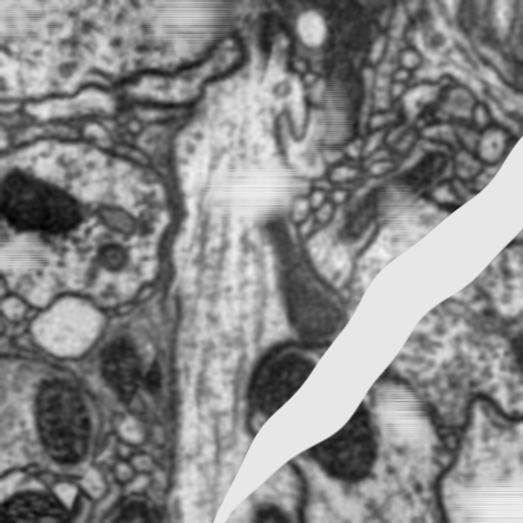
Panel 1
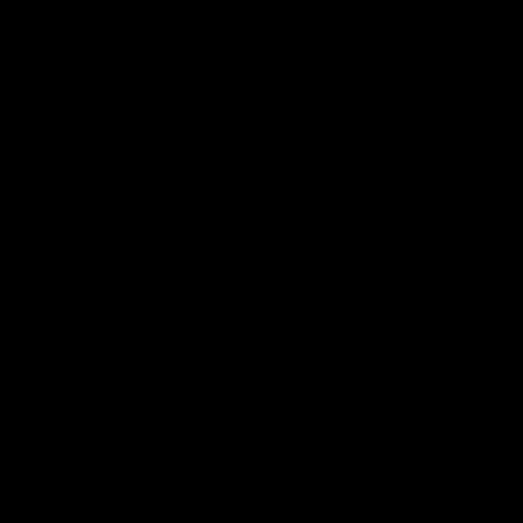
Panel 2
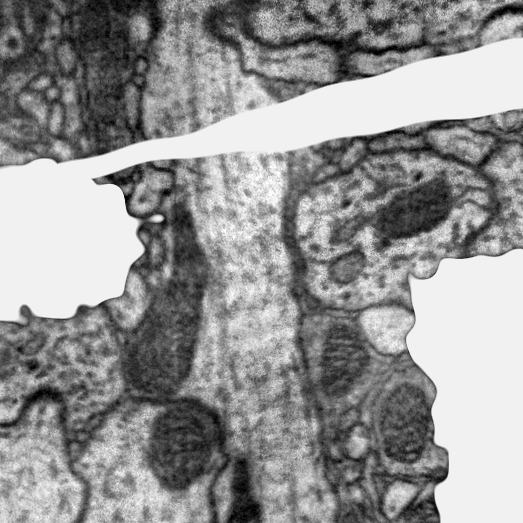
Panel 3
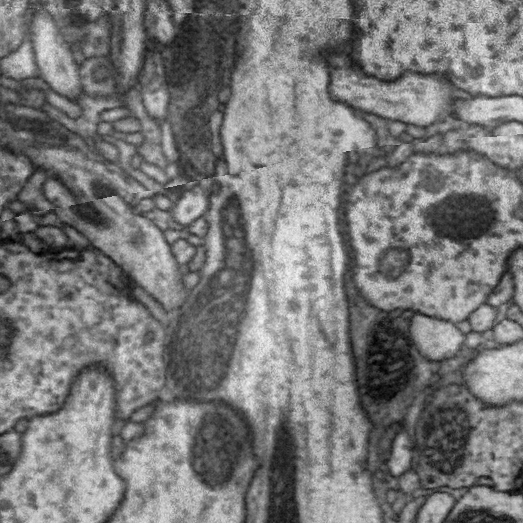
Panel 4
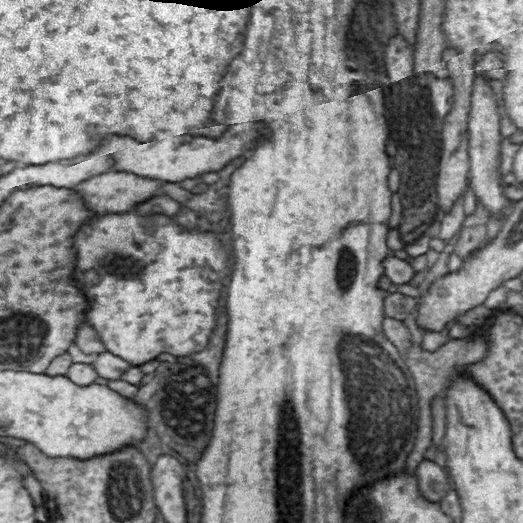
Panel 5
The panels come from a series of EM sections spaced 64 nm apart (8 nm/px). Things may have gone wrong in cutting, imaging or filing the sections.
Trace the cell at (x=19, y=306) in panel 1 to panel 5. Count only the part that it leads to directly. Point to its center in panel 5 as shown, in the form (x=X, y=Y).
(x=110, y=367)

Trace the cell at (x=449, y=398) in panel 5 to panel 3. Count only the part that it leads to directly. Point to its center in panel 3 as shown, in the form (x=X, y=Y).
(x=21, y=500)

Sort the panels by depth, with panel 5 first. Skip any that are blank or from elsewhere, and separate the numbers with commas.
5, 4, 3, 1

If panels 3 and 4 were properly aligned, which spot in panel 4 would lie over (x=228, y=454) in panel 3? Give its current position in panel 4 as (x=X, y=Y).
(x=268, y=454)

